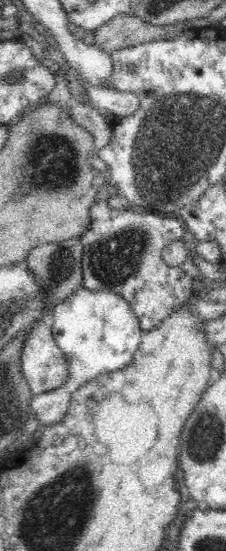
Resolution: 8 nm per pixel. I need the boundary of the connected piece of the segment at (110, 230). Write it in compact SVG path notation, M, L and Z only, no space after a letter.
M106 200L96 202L90 207L90 225L80 237L83 244L83 287L117 293L130 303L142 330L156 327L195 294L192 275L182 266L170 266L161 258L161 251L172 241L182 242L186 232L182 219L154 212L136 213L130 211L130 207L114 209Z

